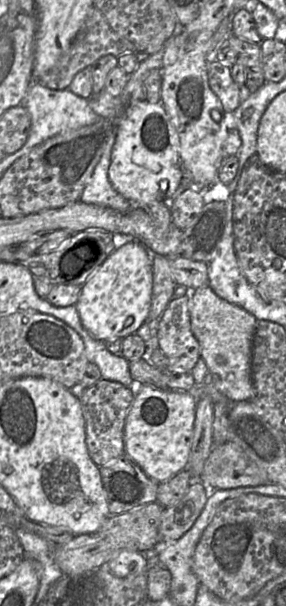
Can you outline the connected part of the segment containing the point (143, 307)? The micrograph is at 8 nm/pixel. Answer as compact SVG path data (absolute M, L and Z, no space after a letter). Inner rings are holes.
M138 240L115 249L86 281L75 304L84 328L95 339L106 342L136 333L145 322L153 293L152 255Z

